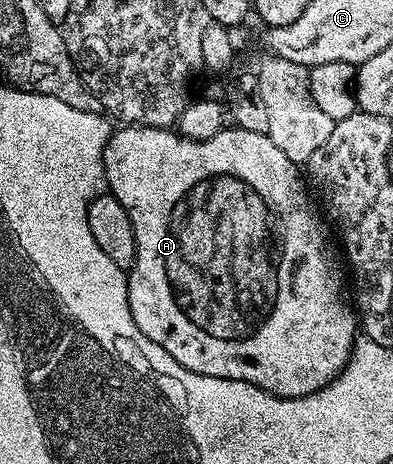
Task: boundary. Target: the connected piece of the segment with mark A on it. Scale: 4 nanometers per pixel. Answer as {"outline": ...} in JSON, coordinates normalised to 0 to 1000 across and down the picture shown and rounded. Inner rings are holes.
{"outline":[[[321,267],[308,276],[313,280],[293,278],[282,287],[265,319],[260,351],[277,416],[326,457],[326,474],[341,494],[341,571],[328,575],[321,619],[331,679],[346,690],[356,716],[372,720],[377,733],[407,741],[407,750],[417,750],[417,759],[427,759],[453,784],[468,784],[468,793],[489,802],[509,802],[509,810],[621,819],[715,858],[771,858],[835,830],[891,774],[916,703],[893,653],[870,644],[873,567],[865,556],[860,567],[858,552],[840,547],[830,496],[819,489],[822,472],[804,444],[799,455],[799,444],[789,438],[781,394],[751,349],[733,345],[733,336],[723,336],[723,328],[712,328],[712,319],[692,310],[684,289],[662,284],[570,276],[550,293],[539,293],[539,302],[501,306],[410,272]]]}

